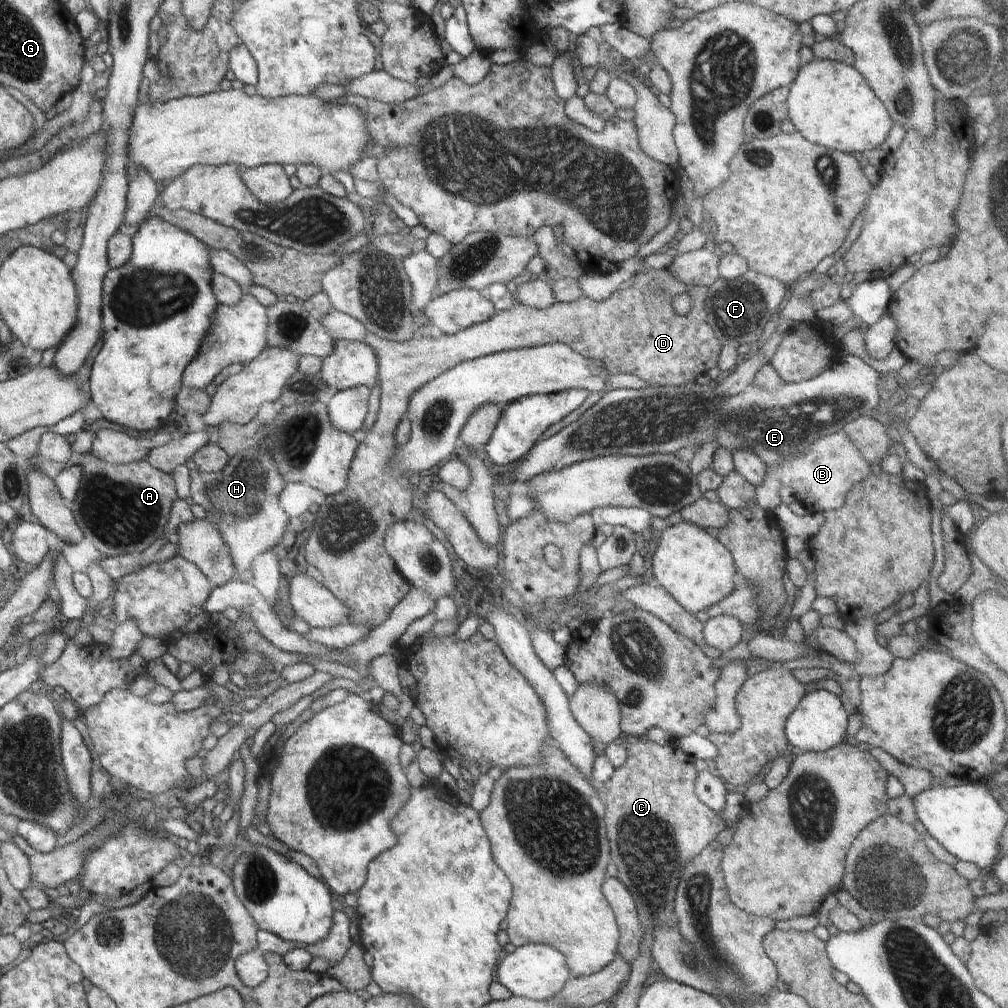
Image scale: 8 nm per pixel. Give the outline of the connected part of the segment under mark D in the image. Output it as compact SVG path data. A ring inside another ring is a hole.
M650 269L642 276L634 276L628 285L615 290L612 293L612 296L609 296L605 301L596 301L594 299L589 299L586 296L582 296L579 299L576 299L574 302L562 302L556 301L551 307L545 309L537 309L534 307L529 307L522 305L520 303L515 303L510 310L507 311L495 311L494 316L489 318L486 322L475 324L472 327L465 328L460 332L457 332L453 335L444 335L442 337L423 337L414 338L412 337L409 341L404 341L403 343L399 342L390 342L372 334L371 332L366 331L364 341L376 355L378 359L378 379L381 386L380 394L380 408L378 410L378 415L373 426L362 440L358 444L357 449L355 450L354 460L352 460L349 469L347 470L347 479L345 480L345 487L342 489L342 492L337 492L333 495L328 495L325 497L324 502L318 507L317 517L315 523L312 527L312 532L310 532L310 538L308 538L308 544L304 548L306 552L306 562L314 564L318 570L322 573L322 580L324 580L324 586L331 592L335 597L338 597L338 600L341 600L345 603L346 608L349 608L349 618L348 622L353 624L364 624L367 625L369 629L374 627L379 627L392 612L392 609L408 594L408 591L412 588L411 584L399 573L399 570L395 567L392 557L386 552L384 546L385 532L386 529L393 525L395 522L406 520L413 516L413 507L412 507L412 496L415 493L414 488L411 486L411 481L407 477L395 477L392 476L392 473L387 468L389 463L389 458L396 448L394 440L394 431L396 425L399 423L399 420L404 416L407 411L407 404L410 400L410 397L413 395L413 392L420 388L423 384L426 384L429 380L432 380L435 376L442 374L444 371L447 371L449 368L460 364L462 361L474 360L478 357L483 357L486 355L491 355L500 351L509 351L514 349L527 349L530 347L539 347L540 345L547 345L550 343L564 343L569 347L572 344L582 344L582 352L586 352L586 356L589 356L590 359L598 358L604 362L605 370L608 374L620 374L620 373L630 373L635 374L645 380L650 385L666 385L666 386L680 386L685 385L686 383L691 384L694 382L696 376L699 374L707 374L707 371L710 368L717 366L720 351L721 351L721 342L718 340L718 337L715 335L715 332L711 329L709 322L707 321L707 312L705 311L705 296L706 288L693 287L692 285L687 285L680 282L675 278L674 275L667 269ZM653 287L659 287L660 291L655 293ZM685 292L692 298L694 305L685 316L676 315L674 309L672 309L672 298L675 295Z

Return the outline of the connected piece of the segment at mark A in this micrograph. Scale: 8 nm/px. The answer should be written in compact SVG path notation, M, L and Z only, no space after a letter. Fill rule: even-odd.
M88 452L78 457L77 462L81 464L82 476L76 498L69 508L74 512L81 531L91 538L103 557L139 555L154 540L163 536L173 502L178 498L175 480L171 474L152 468L146 459L126 465L110 464L97 459L91 452Z

